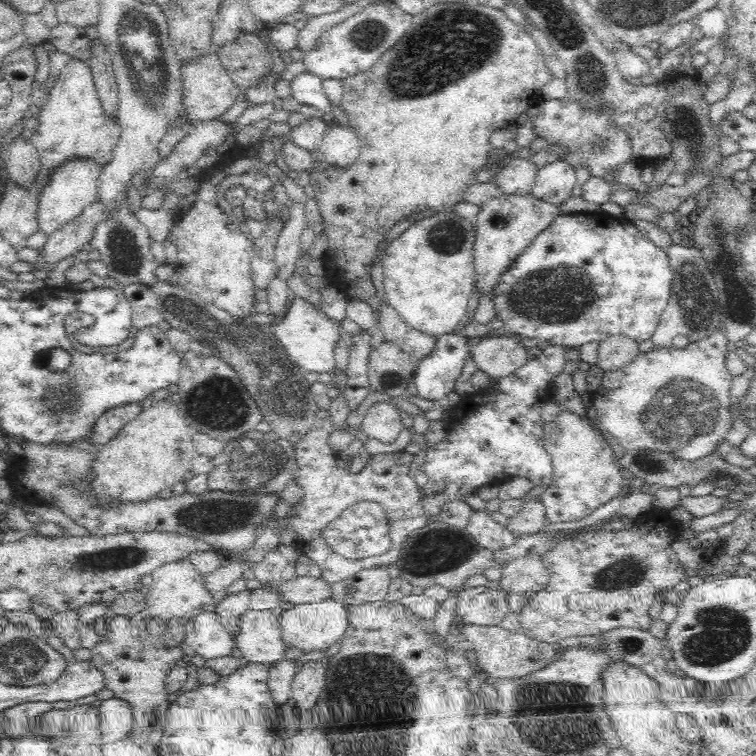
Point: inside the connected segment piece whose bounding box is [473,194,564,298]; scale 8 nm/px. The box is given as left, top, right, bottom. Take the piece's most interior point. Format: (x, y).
(505, 226)

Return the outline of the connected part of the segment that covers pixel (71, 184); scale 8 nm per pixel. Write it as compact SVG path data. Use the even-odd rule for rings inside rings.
M74 156L74 158L66 160L64 164L52 169L48 180L42 184L40 194L38 194L37 221L39 230L50 236L60 228L61 224L72 220L72 217L75 217L86 205L92 204L98 198L102 170L103 165L96 160L80 156Z

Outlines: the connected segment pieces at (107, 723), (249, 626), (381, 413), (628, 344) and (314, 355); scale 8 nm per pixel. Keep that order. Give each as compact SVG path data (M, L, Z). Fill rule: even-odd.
M110 698L96 704L100 719L101 745L129 737L131 731L131 707L118 698Z
M246 610L238 618L233 642L248 663L267 667L282 660L287 650L282 641L279 618L272 611Z
M381 402L368 410L360 428L367 438L374 438L382 444L392 444L402 432L401 420L396 406Z
M614 336L599 343L595 366L604 372L628 366L638 355L638 343L625 336Z
M296 297L292 302L292 306L288 308L286 317L278 325L272 325L271 330L280 339L280 343L285 348L287 355L296 363L304 372L318 372L318 373L334 373L336 370L336 354L337 346L343 346L340 321L334 320L320 309L320 305L310 303L304 297Z

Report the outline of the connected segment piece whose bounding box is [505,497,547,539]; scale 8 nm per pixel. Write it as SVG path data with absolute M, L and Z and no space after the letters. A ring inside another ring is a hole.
M538 497L534 500L525 499L522 507L514 518L510 518L505 527L516 539L524 535L542 531L546 524L546 515L543 506L539 503Z

